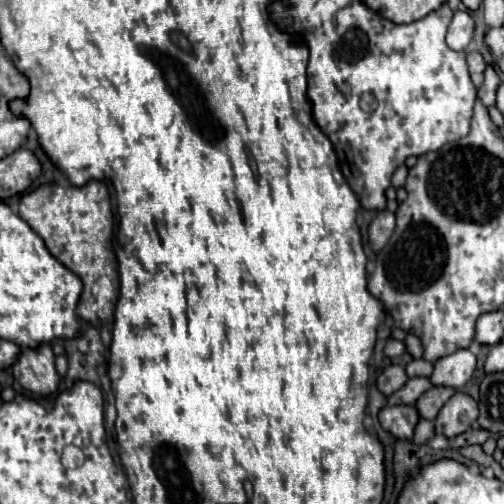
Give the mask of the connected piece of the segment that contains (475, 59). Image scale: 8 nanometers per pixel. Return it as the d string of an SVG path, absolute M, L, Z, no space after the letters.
M468 52L466 60L468 60L468 66L470 66L470 78L472 78L472 82L476 86L482 86L484 72L486 72L486 62L484 62L482 54L480 52Z

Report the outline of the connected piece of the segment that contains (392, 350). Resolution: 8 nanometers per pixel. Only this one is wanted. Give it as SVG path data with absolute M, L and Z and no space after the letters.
M388 340L386 348L384 348L386 356L390 358L396 358L396 356L402 356L406 352L406 344L402 340Z

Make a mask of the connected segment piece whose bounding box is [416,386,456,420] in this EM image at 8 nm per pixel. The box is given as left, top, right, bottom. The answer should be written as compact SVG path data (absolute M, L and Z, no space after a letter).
M434 386L432 390L424 392L416 402L420 416L434 420L434 416L438 416L438 412L440 412L442 404L446 404L446 400L450 400L450 396L454 396L454 392L456 392L454 388L446 388L446 386Z

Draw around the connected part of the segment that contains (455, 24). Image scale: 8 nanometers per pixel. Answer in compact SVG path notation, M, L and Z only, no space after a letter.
M458 10L454 14L454 20L448 28L446 34L446 44L455 51L464 51L465 48L460 48L460 44L470 44L470 40L474 38L474 20L468 12Z

